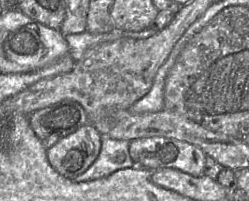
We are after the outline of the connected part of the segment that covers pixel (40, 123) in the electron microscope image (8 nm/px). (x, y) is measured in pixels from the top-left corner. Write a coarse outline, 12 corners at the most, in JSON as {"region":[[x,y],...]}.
{"region":[[77,102],[28,115],[45,149],[88,124]]}

